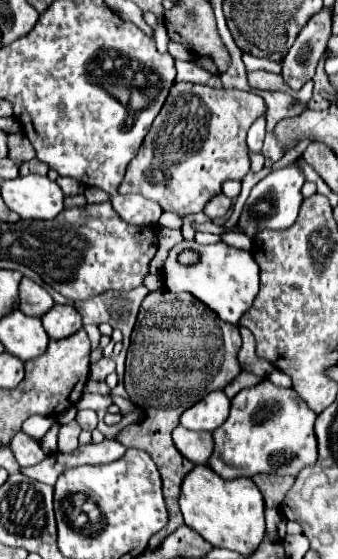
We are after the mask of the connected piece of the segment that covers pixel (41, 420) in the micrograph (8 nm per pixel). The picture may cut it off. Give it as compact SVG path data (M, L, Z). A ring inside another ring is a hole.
M34 415L34 417L28 417L24 421L22 431L28 433L30 437L42 437L54 423L56 423L56 417L50 417L50 415Z

